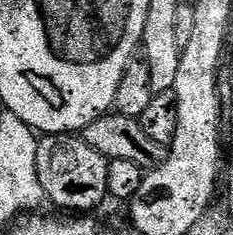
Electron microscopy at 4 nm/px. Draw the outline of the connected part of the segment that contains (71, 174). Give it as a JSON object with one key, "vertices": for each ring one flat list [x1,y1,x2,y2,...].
{"vertices":[[44,135,38,140,38,181,42,183,45,198,53,201,60,211,84,215,96,211,92,209,98,208,103,201,107,202,108,163,108,158,94,151,80,135]]}

